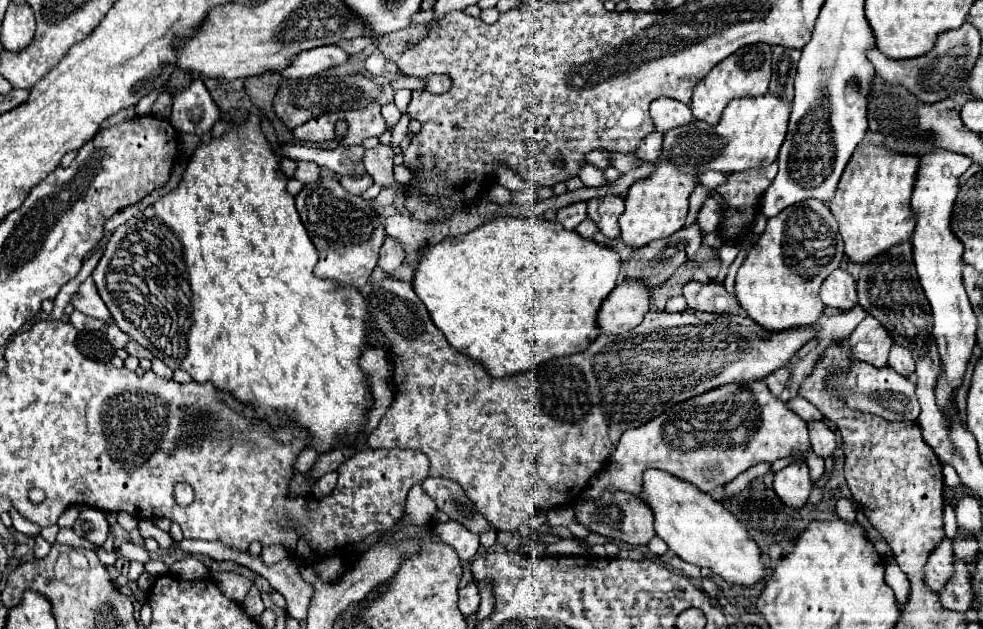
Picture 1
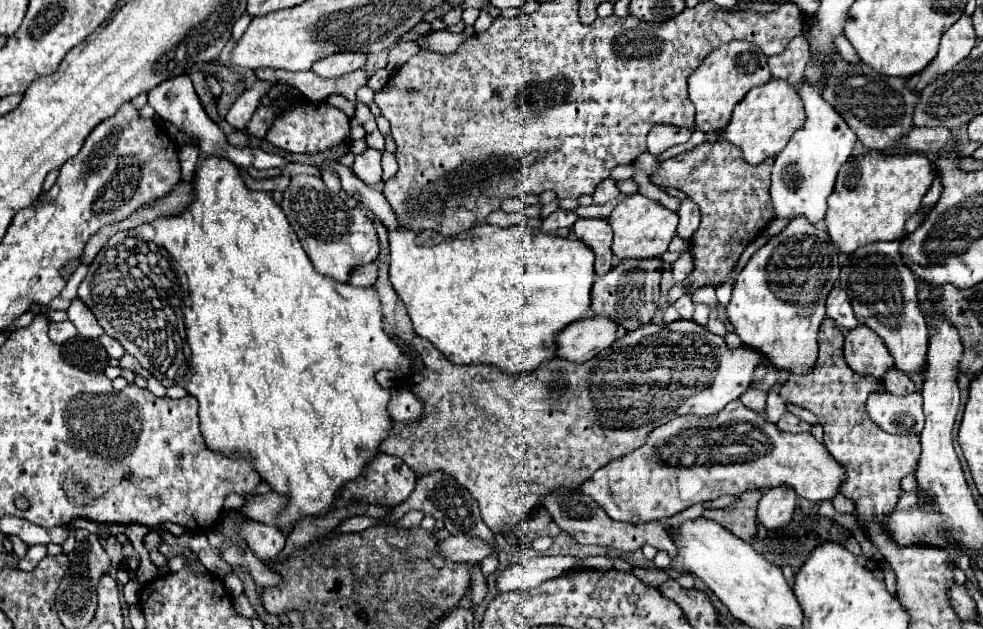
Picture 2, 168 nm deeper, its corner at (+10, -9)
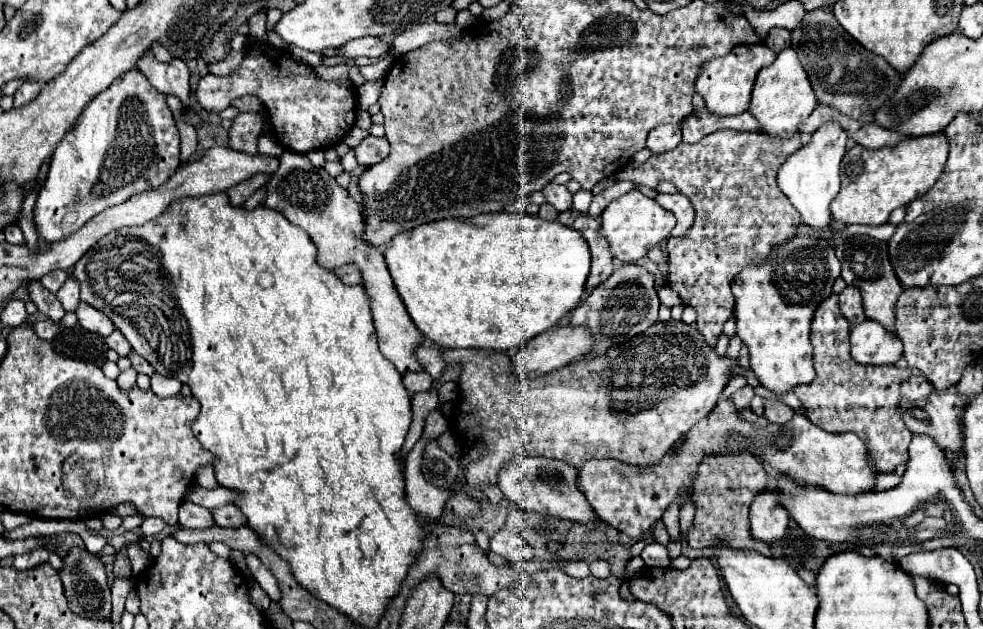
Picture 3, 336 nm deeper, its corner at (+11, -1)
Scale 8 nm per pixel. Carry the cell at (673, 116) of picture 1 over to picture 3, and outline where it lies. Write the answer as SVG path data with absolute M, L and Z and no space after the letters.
M661 124L657 128L653 128L649 132L647 138L647 148L653 154L663 154L673 150L677 144L681 142L681 128L679 126L669 126L669 124Z

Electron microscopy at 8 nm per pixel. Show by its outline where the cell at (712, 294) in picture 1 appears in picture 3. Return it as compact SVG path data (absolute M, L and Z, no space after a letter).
M669 286L659 288L659 300L661 300L663 306L677 306L677 304L681 304L677 294L673 294L673 290L669 290Z

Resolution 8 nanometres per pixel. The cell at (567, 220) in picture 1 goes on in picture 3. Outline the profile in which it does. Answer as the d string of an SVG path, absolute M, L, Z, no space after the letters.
M549 184L549 186L545 186L543 194L545 194L547 202L549 202L551 206L555 206L559 212L571 208L571 192L569 192L565 186Z

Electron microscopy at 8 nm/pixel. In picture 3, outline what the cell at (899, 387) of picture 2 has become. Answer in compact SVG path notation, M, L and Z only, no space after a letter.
M915 374L913 378L909 378L909 382L901 384L901 394L907 400L921 400L921 398L927 398L931 392L933 392L933 386L923 374Z

